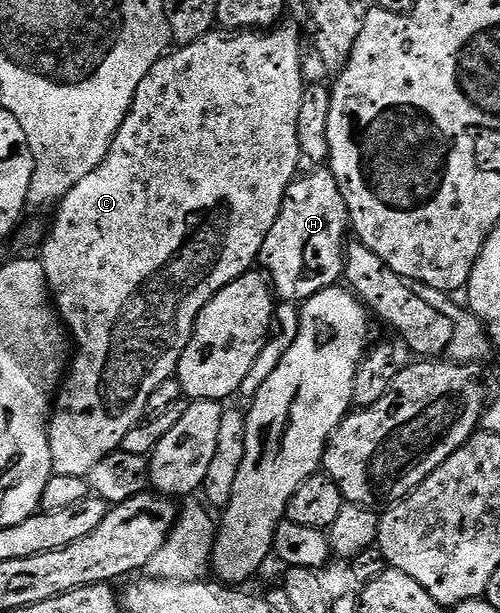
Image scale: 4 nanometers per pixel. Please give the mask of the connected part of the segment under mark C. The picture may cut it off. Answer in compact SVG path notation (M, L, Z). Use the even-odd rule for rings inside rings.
M283 24L281 27L275 27L269 31L211 31L204 34L200 39L196 39L191 45L184 45L167 52L154 64L152 71L148 71L148 75L144 75L144 83L140 83L140 87L136 91L130 113L124 119L120 131L116 131L116 135L110 144L108 155L100 163L100 167L96 167L96 171L92 171L92 175L84 175L84 179L80 179L80 183L76 183L76 187L72 187L72 191L68 191L57 206L57 209L59 208L58 218L55 219L54 226L52 224L49 226L48 236L40 249L40 252L42 252L40 260L46 272L46 282L50 284L52 300L68 330L69 336L72 338L73 344L76 346L76 352L73 354L68 376L63 380L56 394L56 400L52 406L52 416L48 422L54 473L86 477L92 471L92 467L96 467L96 463L100 463L100 459L104 459L109 453L115 453L117 449L122 447L124 435L128 435L128 431L132 431L132 427L143 420L146 404L152 395L152 391L156 391L156 387L160 387L160 383L164 383L164 379L177 374L178 364L184 355L184 347L188 347L188 339L192 335L194 324L200 315L200 311L204 311L207 303L225 285L232 283L243 273L251 272L252 266L257 262L258 252L264 247L264 239L268 239L268 233L272 231L272 223L276 223L276 219L280 215L280 207L283 199L286 198L288 187L300 173L298 167L298 160L300 159L298 120L300 119L300 103L302 102L302 90L304 88L304 80L302 81L302 37L293 29L293 27L295 28L293 24L290 24L291 26L285 25Z

